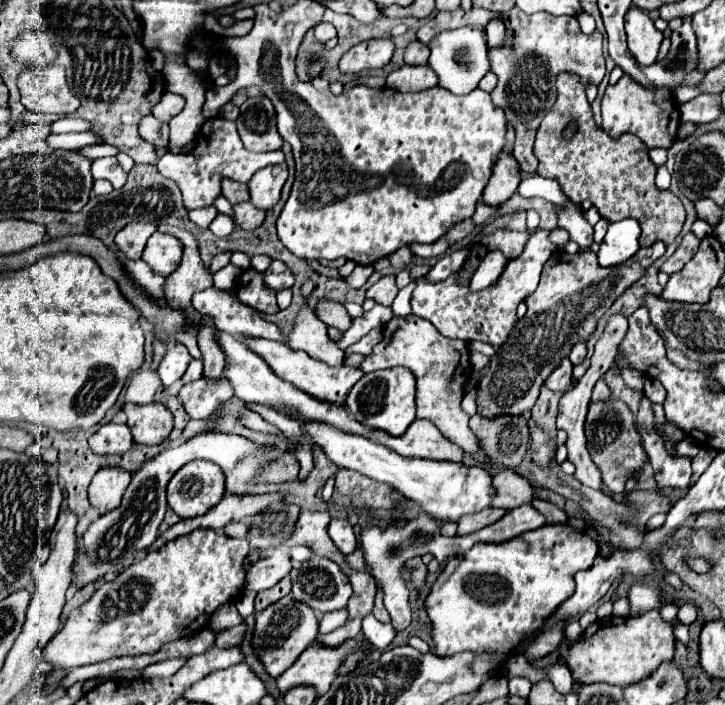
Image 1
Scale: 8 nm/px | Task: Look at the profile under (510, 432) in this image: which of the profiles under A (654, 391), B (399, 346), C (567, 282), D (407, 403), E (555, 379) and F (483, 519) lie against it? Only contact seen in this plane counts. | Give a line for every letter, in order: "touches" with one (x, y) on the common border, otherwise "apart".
A: apart
B: touches (479, 440)
C: touches (500, 415)
D: apart
E: apart
F: apart

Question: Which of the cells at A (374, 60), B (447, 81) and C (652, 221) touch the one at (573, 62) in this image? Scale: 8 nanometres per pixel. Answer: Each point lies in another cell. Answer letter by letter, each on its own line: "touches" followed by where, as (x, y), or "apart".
A: apart
B: touches (489, 59)
C: touches (550, 110)

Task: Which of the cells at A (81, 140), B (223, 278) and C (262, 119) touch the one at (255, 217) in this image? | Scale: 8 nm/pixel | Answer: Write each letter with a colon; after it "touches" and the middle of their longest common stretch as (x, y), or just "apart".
A: apart
B: apart
C: apart

